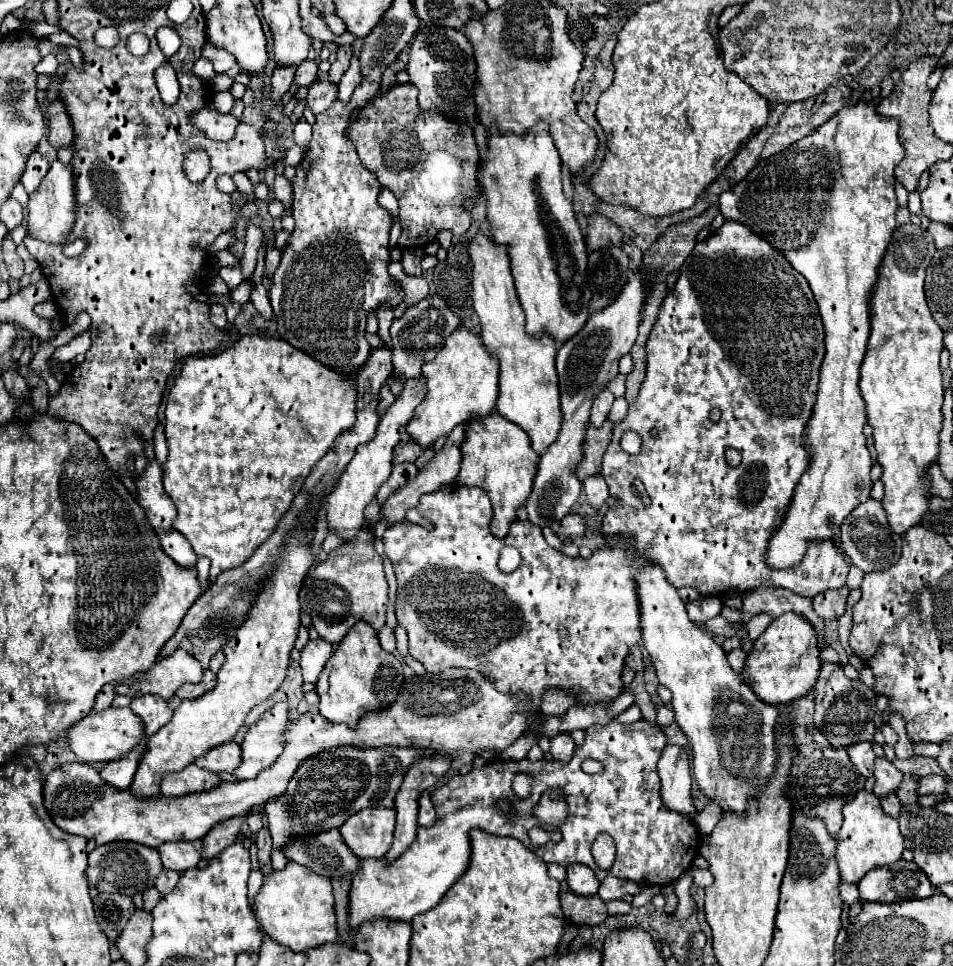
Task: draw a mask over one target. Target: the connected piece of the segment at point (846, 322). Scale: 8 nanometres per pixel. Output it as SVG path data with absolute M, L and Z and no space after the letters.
M881 99L859 101L857 105L837 111L827 123L817 127L811 135L795 141L785 151L763 159L751 169L751 173L721 193L719 209L725 219L735 219L767 239L771 247L781 251L787 261L797 269L811 285L815 301L819 305L825 325L827 353L819 373L819 391L813 417L807 423L807 449L811 453L811 465L801 477L789 511L783 519L781 529L773 535L767 549L767 565L773 569L795 567L803 559L809 539L831 539L845 517L871 495L871 455L865 445L863 427L867 423L865 403L859 393L859 367L867 351L871 333L869 323L869 295L877 279L877 269L885 247L897 227L895 211L899 207L895 197L895 175L893 169L905 157L899 141L899 123L889 121L877 113Z

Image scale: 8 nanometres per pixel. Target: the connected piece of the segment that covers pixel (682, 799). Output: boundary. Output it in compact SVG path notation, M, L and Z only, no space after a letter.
M667 745L659 759L661 799L669 809L695 817L695 805L691 799L691 765L689 755L683 747Z

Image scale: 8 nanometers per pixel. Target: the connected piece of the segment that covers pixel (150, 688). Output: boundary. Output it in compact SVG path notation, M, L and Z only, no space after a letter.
M177 649L175 653L159 659L134 685L128 685L129 696L151 693L169 701L181 685L199 683L201 675L203 675L201 663L187 651Z

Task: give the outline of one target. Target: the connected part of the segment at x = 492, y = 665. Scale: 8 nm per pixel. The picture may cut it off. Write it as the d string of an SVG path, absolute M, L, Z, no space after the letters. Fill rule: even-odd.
M457 483L441 487L439 491L433 491L429 495L423 495L417 511L421 513L421 517L429 519L435 529L427 531L417 523L395 523L393 527L389 527L383 535L383 545L385 545L385 553L391 559L393 567L395 567L395 575L397 575L397 583L399 583L399 591L397 591L397 621L399 625L407 631L409 635L409 653L421 661L425 665L425 669L429 673L437 673L449 667L463 667L463 669L475 669L481 675L485 675L489 681L493 681L493 685L497 687L497 691L505 693L505 695L513 695L513 693L525 693L531 699L529 709L525 709L525 713L529 713L531 717L527 717L527 731L525 733L537 733L541 731L541 699L545 695L547 689L563 689L569 691L571 695L575 695L577 703L613 703L613 699L617 699L617 695L623 693L623 681L621 681L621 671L623 671L623 661L627 651L637 645L641 641L641 629L639 629L639 603L637 603L637 589L635 589L635 573L639 571L639 557L633 557L629 551L625 549L599 549L593 553L591 559L571 559L567 555L561 555L557 549L549 547L545 537L541 535L541 527L533 527L533 523L529 521L513 521L509 535L505 539L497 539L491 535L489 531L489 521L493 515L491 509L491 501L487 497L485 491L477 489L477 487L461 487ZM503 545L515 545L515 549L519 549L521 553L521 563L513 573L501 573L497 567L497 557L499 557L499 549Z

